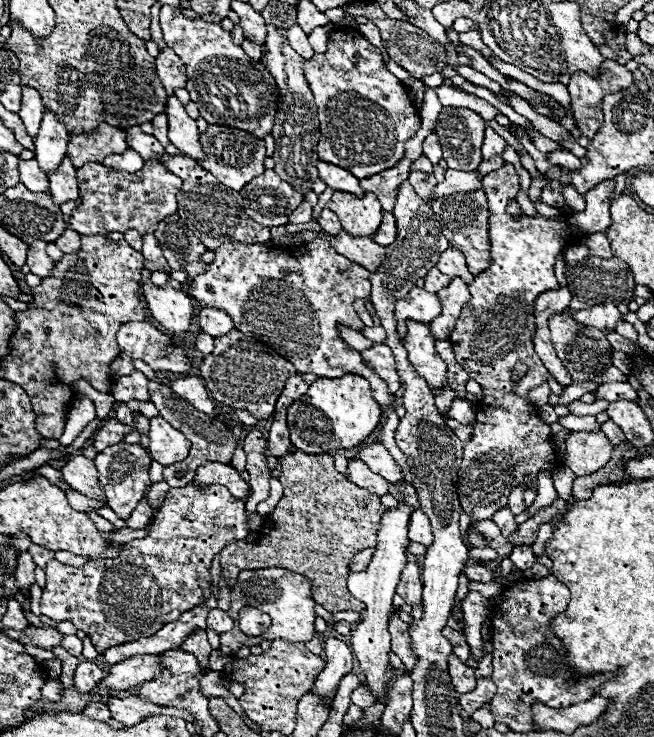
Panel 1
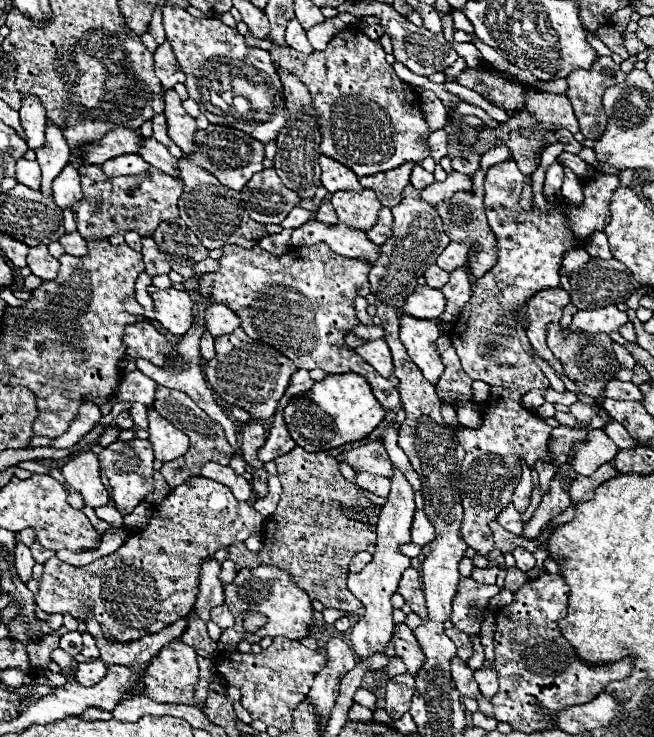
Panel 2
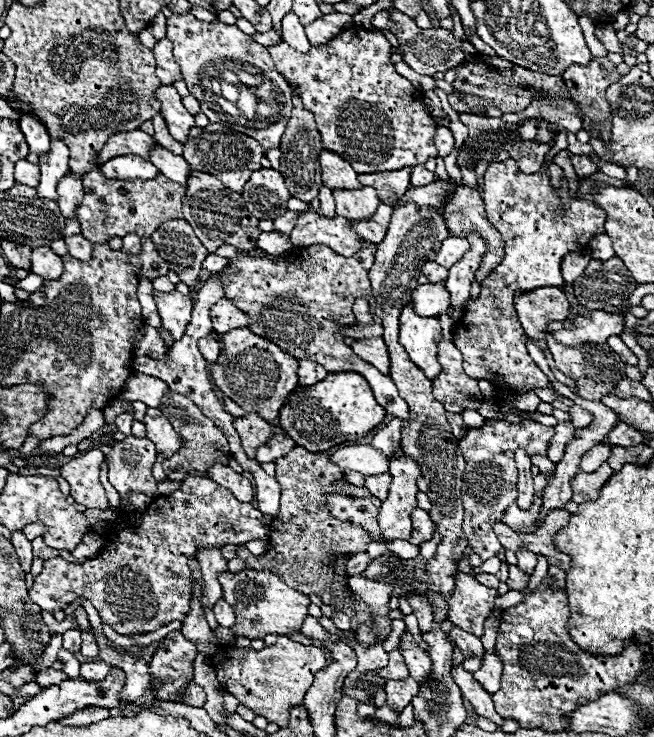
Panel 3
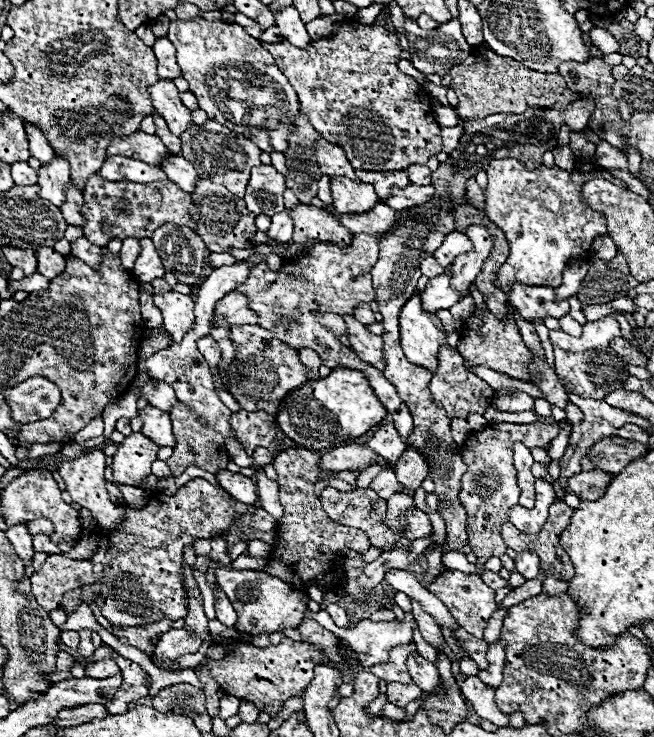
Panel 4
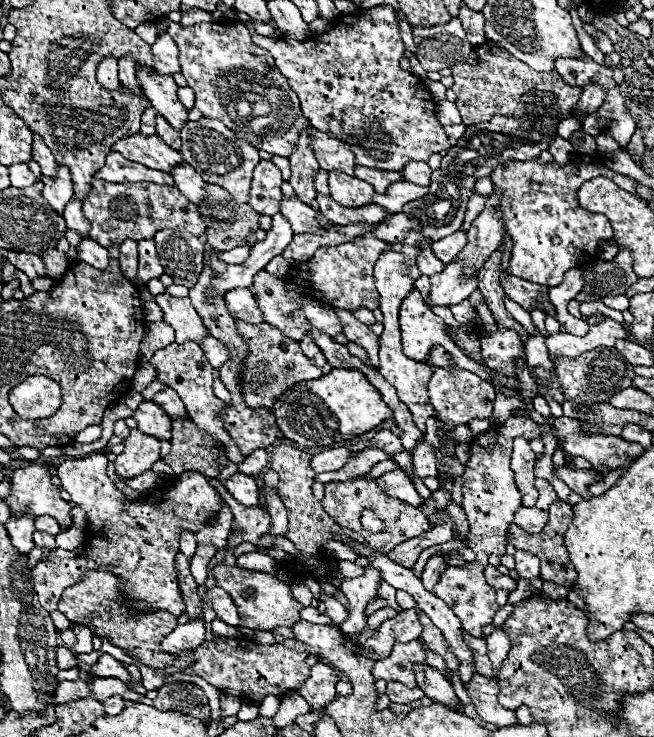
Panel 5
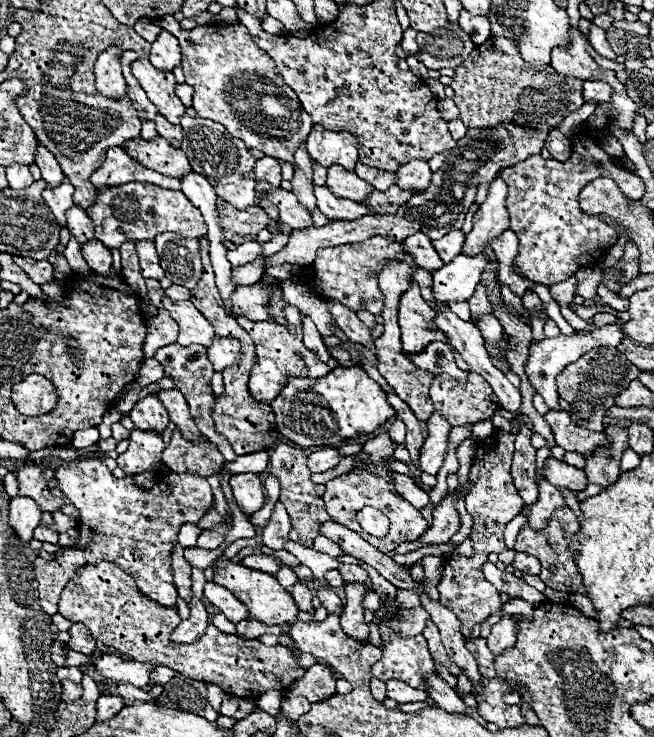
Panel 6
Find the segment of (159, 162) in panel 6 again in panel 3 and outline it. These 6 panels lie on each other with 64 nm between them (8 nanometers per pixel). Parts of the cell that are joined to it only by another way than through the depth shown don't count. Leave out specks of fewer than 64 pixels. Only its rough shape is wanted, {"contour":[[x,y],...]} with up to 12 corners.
{"contour":[[142,130],[108,138],[98,162],[112,156],[148,156],[156,148],[154,136]]}

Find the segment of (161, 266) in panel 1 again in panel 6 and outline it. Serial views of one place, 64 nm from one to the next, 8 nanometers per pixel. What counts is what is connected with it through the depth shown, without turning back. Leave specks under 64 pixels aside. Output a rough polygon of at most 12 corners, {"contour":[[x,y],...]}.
{"contour":[[152,240],[136,242],[144,278],[164,278]]}

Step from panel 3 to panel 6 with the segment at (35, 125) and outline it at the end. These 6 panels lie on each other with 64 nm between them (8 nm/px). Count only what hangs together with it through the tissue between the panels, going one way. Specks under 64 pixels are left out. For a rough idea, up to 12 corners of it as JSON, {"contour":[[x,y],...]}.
{"contour":[[38,146],[36,164],[50,188],[62,184],[64,172],[48,148]]}

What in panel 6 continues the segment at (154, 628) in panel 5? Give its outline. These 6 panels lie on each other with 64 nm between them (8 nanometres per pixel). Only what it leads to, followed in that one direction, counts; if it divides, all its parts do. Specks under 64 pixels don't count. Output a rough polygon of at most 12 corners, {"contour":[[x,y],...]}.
{"contour":[[108,560],[76,570],[60,614],[134,660],[256,700],[306,672],[290,648],[178,610]]}

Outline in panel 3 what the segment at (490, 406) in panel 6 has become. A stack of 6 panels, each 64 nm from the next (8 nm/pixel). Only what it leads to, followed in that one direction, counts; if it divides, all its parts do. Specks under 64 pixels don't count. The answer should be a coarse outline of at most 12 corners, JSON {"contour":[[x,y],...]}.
{"contour":[[438,342],[442,372],[432,392],[448,412],[480,410],[478,380],[464,374],[460,350]]}

